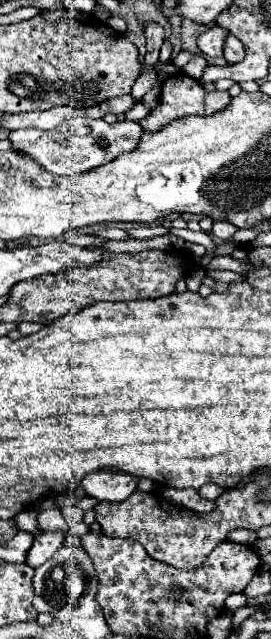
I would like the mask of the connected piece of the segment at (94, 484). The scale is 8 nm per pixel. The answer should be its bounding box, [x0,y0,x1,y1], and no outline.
[83,470,137,502]

